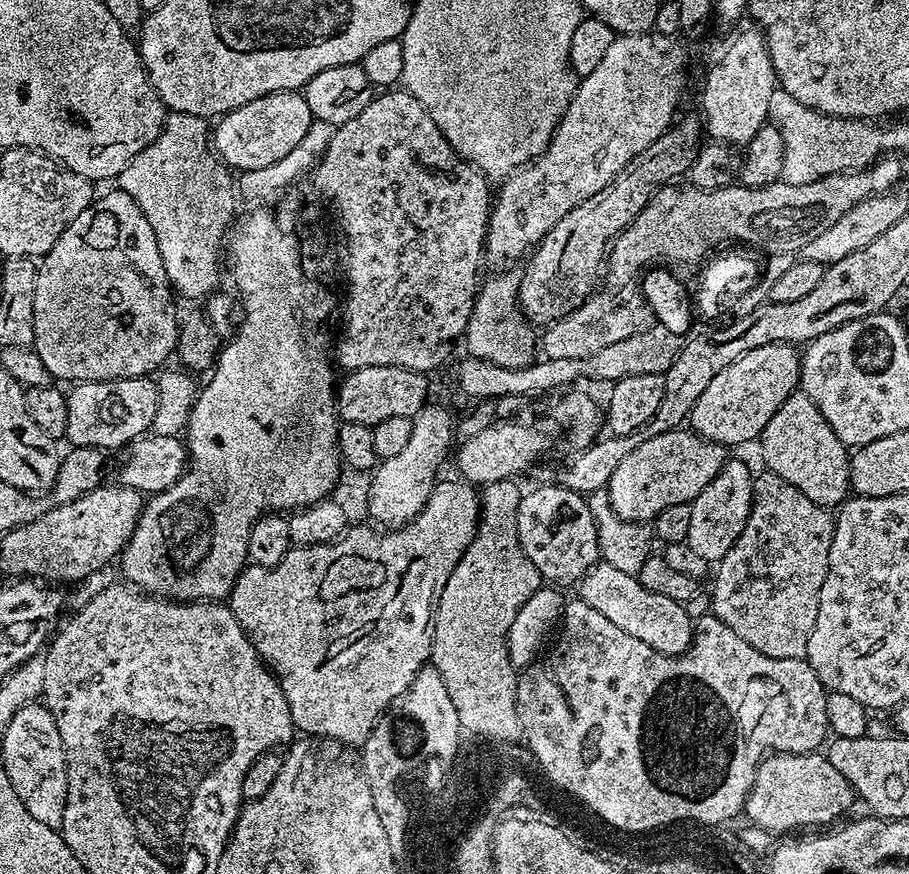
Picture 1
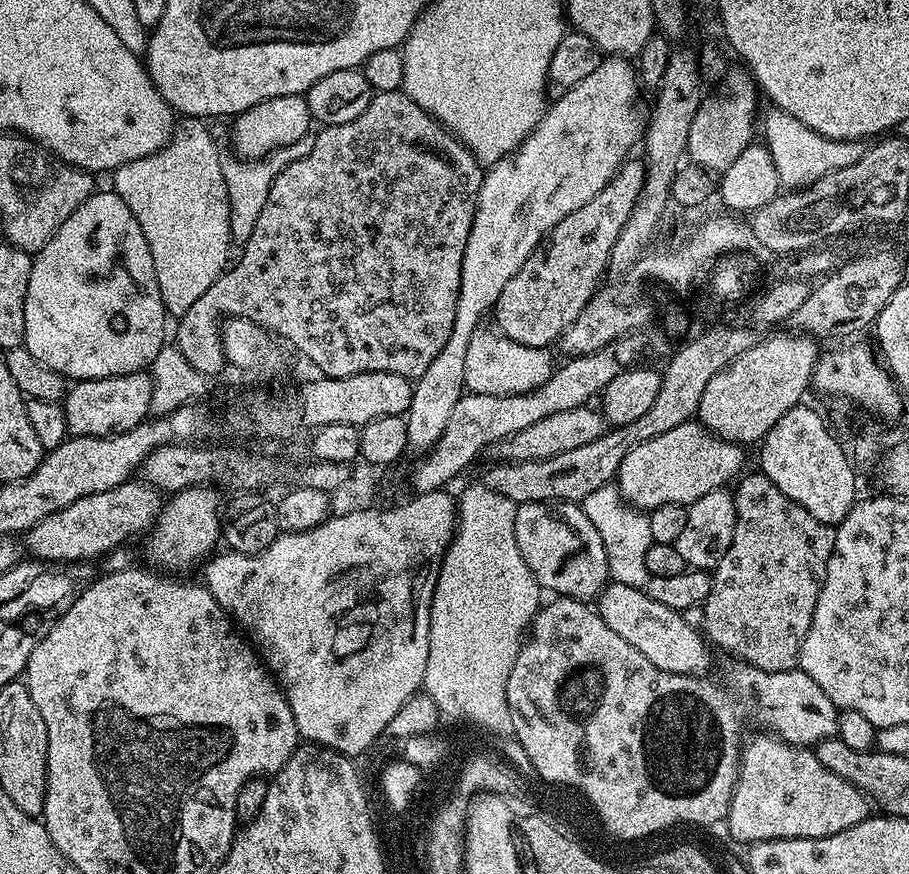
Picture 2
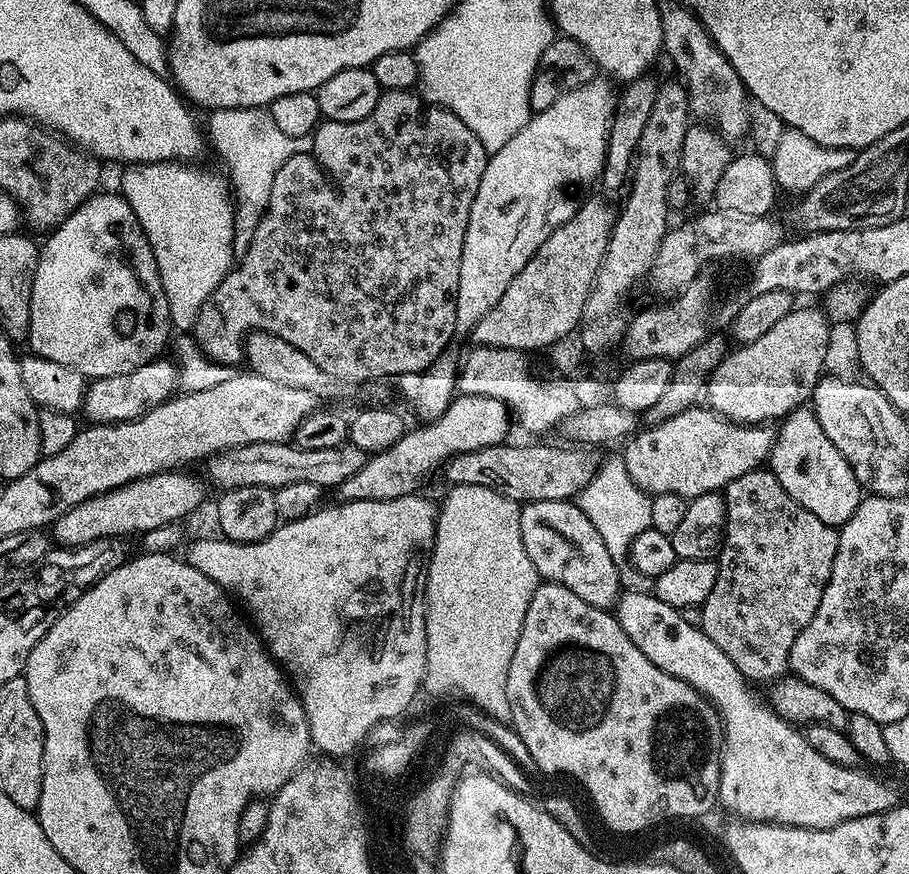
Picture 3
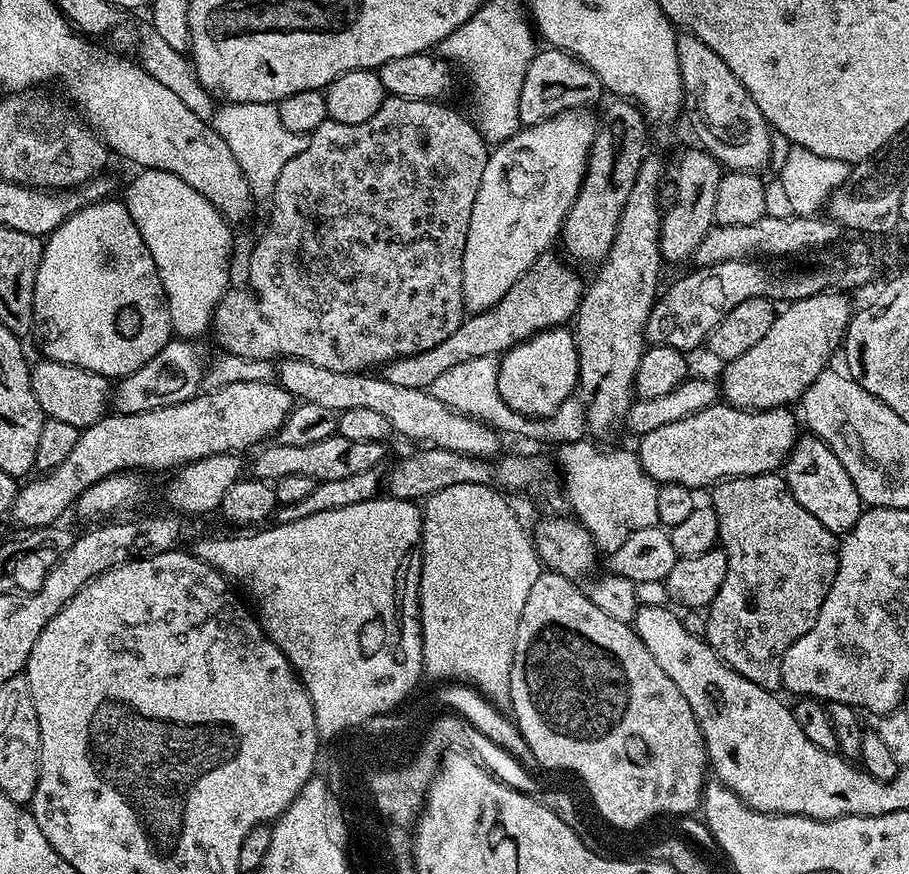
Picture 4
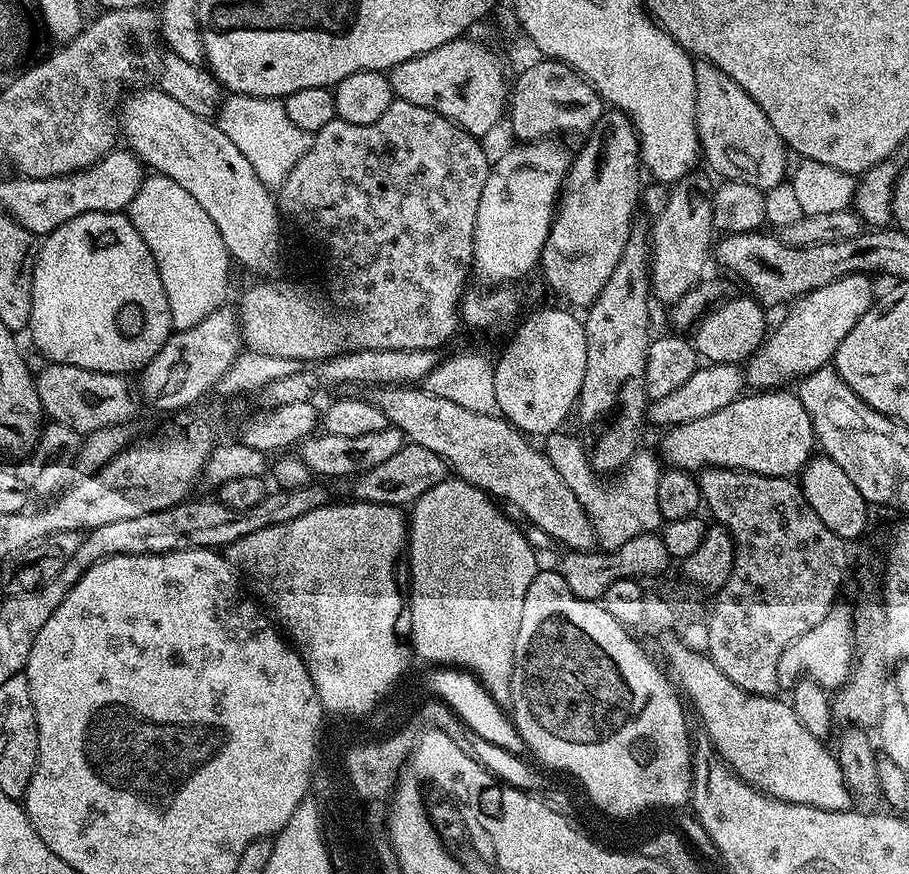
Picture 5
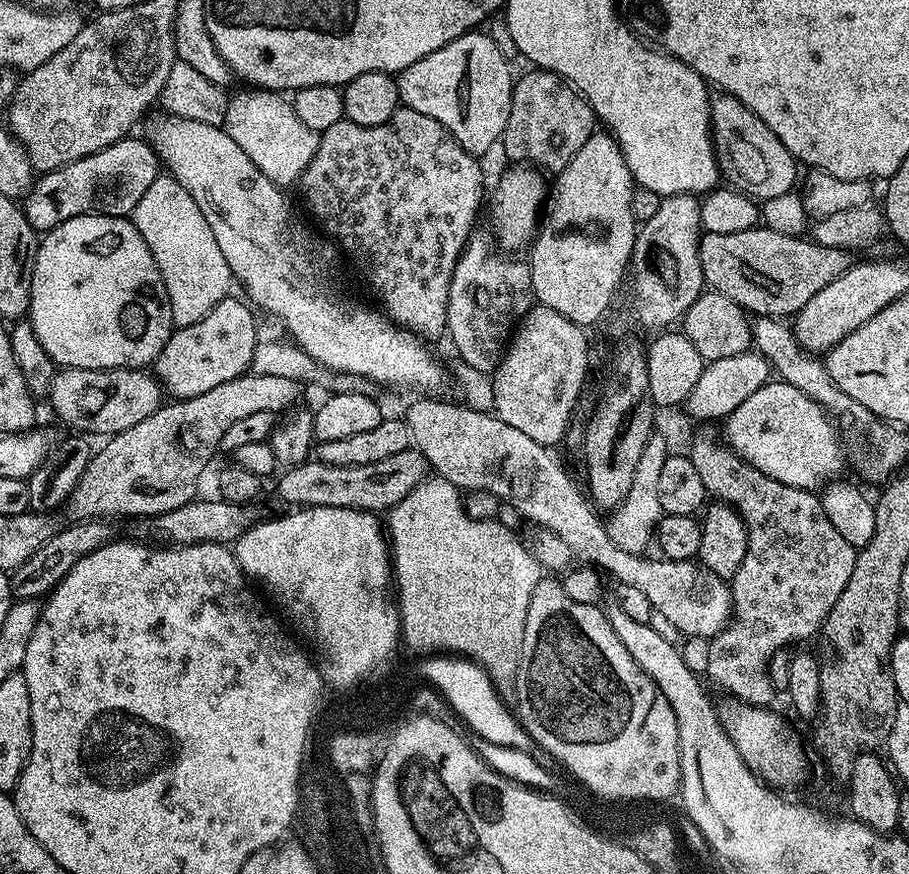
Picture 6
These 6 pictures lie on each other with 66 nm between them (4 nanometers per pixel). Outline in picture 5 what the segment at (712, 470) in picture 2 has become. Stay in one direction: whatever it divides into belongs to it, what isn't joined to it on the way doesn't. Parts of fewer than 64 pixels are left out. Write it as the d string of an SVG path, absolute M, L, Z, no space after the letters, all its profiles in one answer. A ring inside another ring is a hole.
M756 390L742 394L730 406L714 410L706 418L677 424L663 436L660 448L667 463L693 474L706 468L736 468L740 472L792 478L803 472L817 447L810 414L792 390Z

